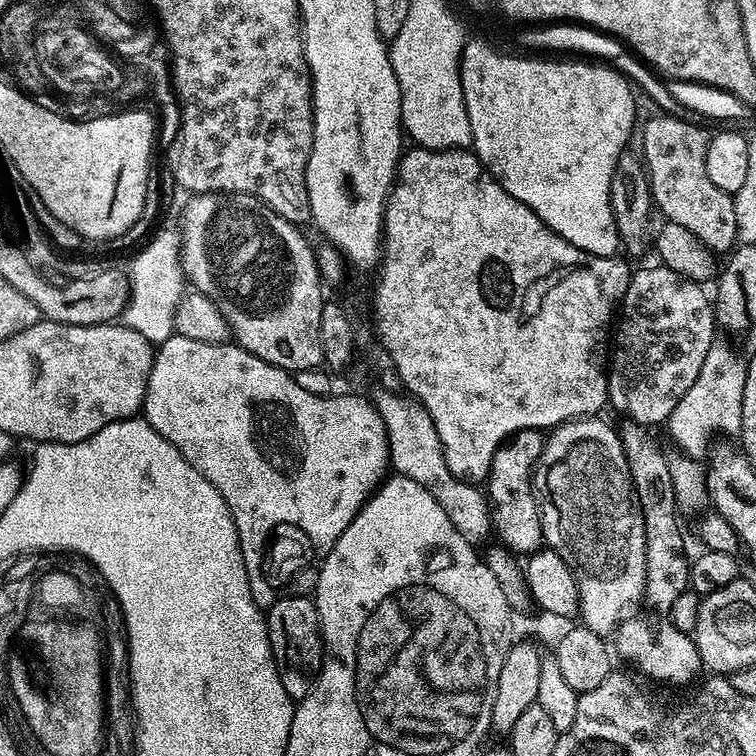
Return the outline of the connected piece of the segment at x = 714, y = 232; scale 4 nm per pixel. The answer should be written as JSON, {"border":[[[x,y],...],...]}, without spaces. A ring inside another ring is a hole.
{"border":[[[655,114],[644,124],[640,140],[644,143],[642,159],[648,169],[653,205],[664,215],[665,221],[686,226],[714,254],[731,253],[737,247],[736,215],[733,193],[718,190],[706,174],[706,150],[710,132],[691,124],[688,118],[669,114]]]}

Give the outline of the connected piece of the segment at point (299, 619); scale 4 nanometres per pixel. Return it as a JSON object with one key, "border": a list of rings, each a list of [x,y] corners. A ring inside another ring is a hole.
{"border":[[[281,595],[267,609],[266,619],[278,678],[282,678],[282,686],[286,686],[286,694],[290,694],[292,701],[299,702],[312,692],[316,679],[320,677],[320,668],[324,665],[324,633],[320,630],[316,601],[306,596]]]}

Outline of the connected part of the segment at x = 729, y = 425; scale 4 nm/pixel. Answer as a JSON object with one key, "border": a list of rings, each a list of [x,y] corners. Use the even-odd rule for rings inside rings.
{"border":[[[712,344],[700,369],[695,369],[686,394],[674,406],[666,429],[672,435],[675,446],[681,453],[695,460],[703,461],[709,455],[708,447],[712,444],[712,436],[721,432],[724,436],[739,437],[740,427],[744,419],[744,391],[748,377],[748,360],[740,357],[728,344]],[[705,455],[705,456],[704,456]]]}

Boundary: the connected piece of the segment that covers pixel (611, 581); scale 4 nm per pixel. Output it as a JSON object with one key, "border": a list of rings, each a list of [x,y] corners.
{"border":[[[581,418],[579,420],[568,420],[557,428],[547,433],[542,454],[536,459],[536,466],[532,474],[532,487],[536,494],[536,503],[540,505],[540,525],[544,535],[543,543],[555,550],[560,557],[570,566],[570,570],[576,579],[578,586],[578,598],[580,599],[580,610],[578,620],[581,625],[594,634],[605,638],[611,637],[624,620],[637,615],[641,611],[644,598],[644,587],[646,586],[646,534],[644,533],[644,519],[640,509],[640,500],[636,497],[636,490],[632,485],[630,466],[626,462],[624,444],[620,441],[619,431],[611,428],[604,418]]]}

